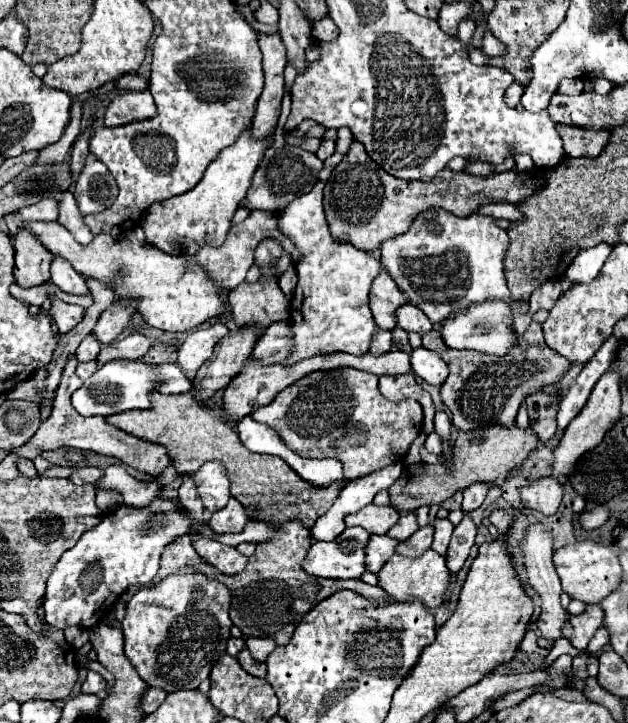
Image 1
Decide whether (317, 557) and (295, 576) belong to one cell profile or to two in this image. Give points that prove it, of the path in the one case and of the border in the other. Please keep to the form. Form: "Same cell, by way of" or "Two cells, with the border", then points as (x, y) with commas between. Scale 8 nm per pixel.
Two cells, with the border (313, 544), (308, 550), (305, 562), (302, 564), (302, 568), (305, 568), (306, 572), (320, 578), (360, 579)

